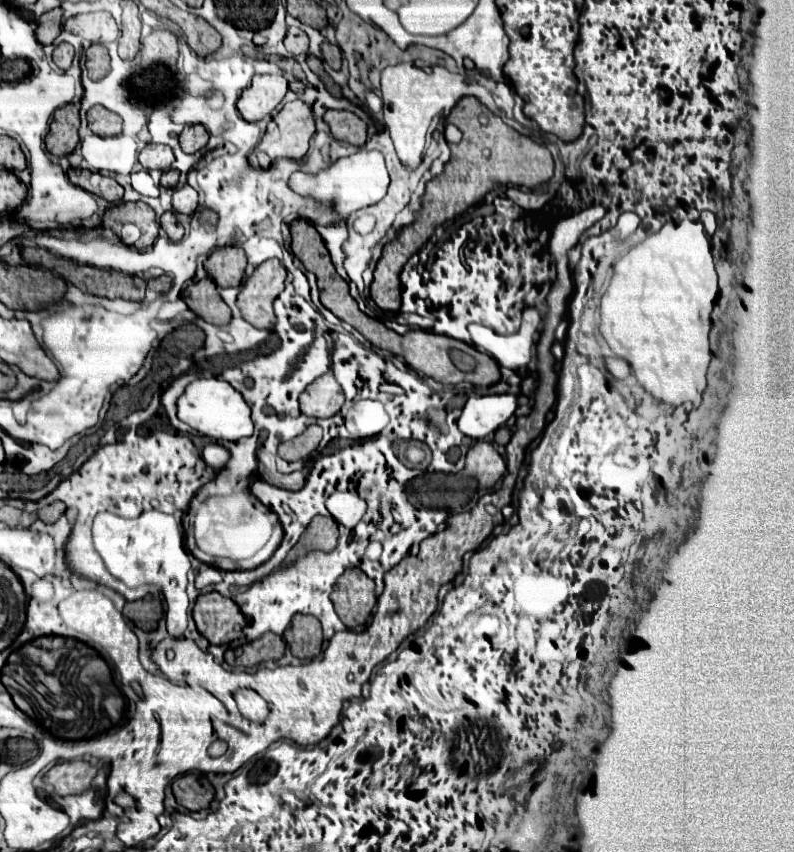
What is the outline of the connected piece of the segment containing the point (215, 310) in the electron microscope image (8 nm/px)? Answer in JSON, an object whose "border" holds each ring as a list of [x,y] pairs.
{"border":[[[205,277],[197,283],[191,283],[183,293],[181,299],[187,303],[187,307],[201,319],[205,319],[211,325],[225,325],[231,319],[229,307],[223,303],[223,299],[217,293],[217,285]]]}

